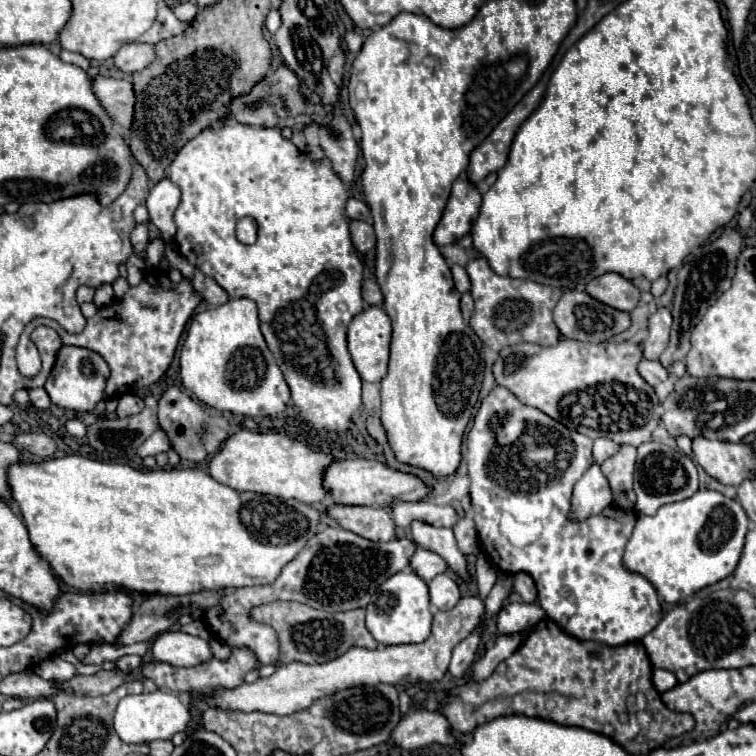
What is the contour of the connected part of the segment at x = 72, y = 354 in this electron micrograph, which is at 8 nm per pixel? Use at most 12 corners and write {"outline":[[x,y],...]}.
{"outline":[[62,346],[44,388],[56,406],[88,412],[110,368],[88,348]]}

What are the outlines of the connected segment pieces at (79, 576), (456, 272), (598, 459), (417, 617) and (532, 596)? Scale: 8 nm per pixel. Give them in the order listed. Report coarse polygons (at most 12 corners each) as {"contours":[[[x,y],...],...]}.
{"contours":[[[86,456],[10,468],[68,584],[272,584],[298,500]],[[454,264],[452,278],[454,278],[458,292],[470,290],[470,278],[466,270]],[[608,438],[594,440],[594,462],[614,456],[620,446]],[[410,568],[390,576],[366,606],[378,644],[430,636],[426,582]],[[524,572],[512,576],[514,590],[524,602],[538,602],[536,584]]]}

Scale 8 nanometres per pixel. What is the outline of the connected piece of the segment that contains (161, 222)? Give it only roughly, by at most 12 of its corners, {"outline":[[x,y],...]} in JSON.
{"outline":[[162,178],[148,194],[150,222],[166,242],[176,236],[180,188]]}

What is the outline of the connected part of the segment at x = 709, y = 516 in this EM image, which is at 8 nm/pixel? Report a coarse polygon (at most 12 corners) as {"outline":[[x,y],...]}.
{"outline":[[716,490],[636,520],[624,552],[676,604],[730,576],[748,516]]}

